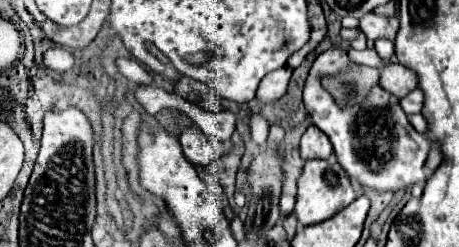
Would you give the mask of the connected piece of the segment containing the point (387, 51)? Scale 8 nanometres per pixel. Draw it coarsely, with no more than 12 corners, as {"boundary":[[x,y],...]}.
{"boundary":[[379,38],[375,50],[381,58],[393,58],[395,46],[389,38]]}

